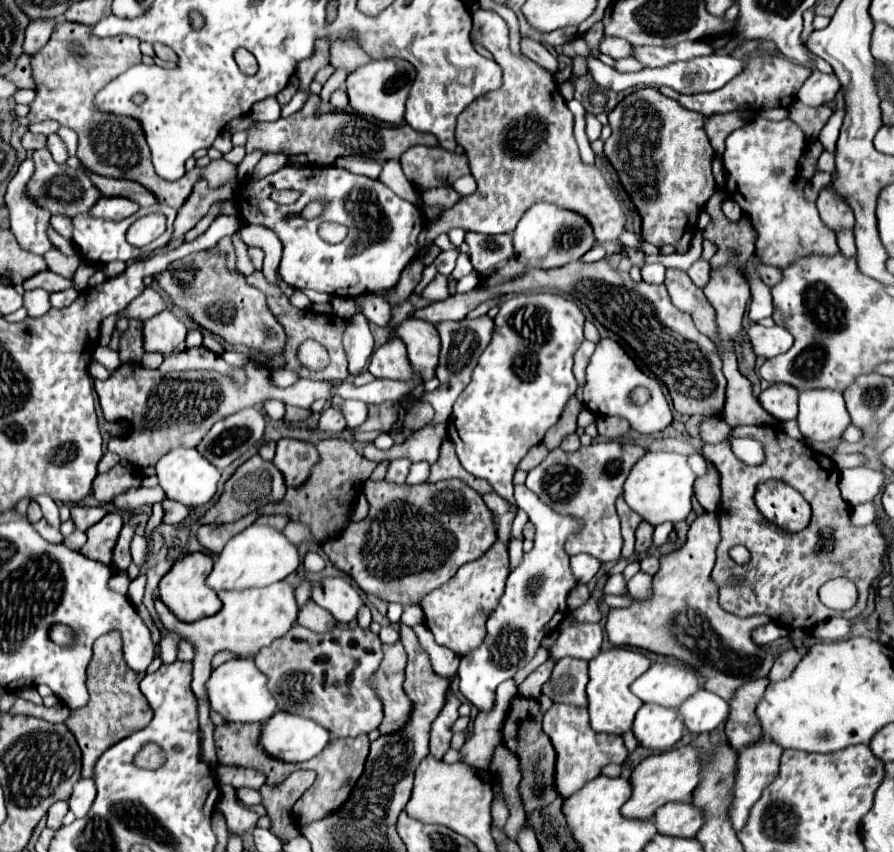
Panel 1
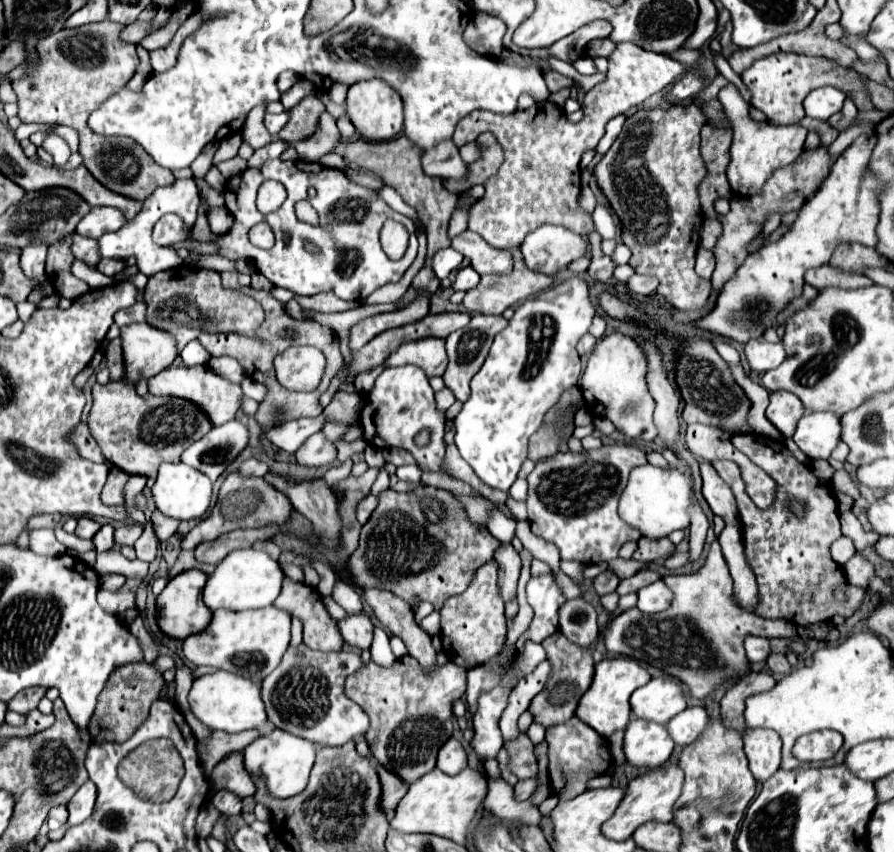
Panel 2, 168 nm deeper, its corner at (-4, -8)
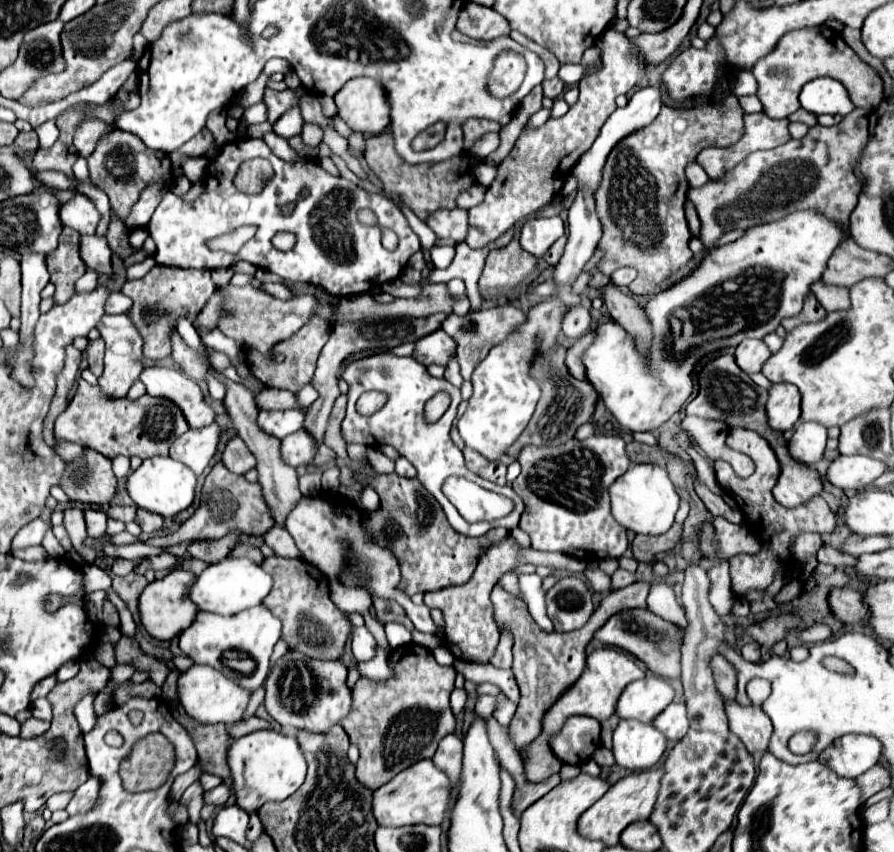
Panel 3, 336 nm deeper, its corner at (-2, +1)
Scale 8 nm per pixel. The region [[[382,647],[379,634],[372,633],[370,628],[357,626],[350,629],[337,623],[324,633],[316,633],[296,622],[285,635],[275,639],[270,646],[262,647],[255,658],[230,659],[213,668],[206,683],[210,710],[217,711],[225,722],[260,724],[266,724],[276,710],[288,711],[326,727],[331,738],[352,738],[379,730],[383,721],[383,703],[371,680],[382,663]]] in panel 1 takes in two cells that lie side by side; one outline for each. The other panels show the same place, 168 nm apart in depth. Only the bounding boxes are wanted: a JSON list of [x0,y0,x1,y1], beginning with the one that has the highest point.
[[254,622,384,738],[206,658,277,724]]

